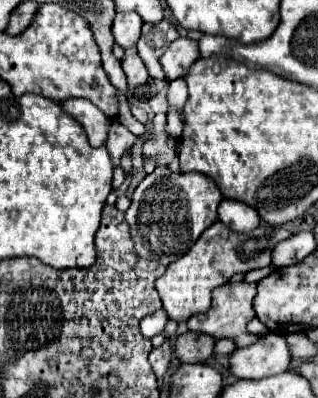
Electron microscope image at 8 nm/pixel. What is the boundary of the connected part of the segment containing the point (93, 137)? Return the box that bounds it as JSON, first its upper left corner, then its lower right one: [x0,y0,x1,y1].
[60,99,110,147]

